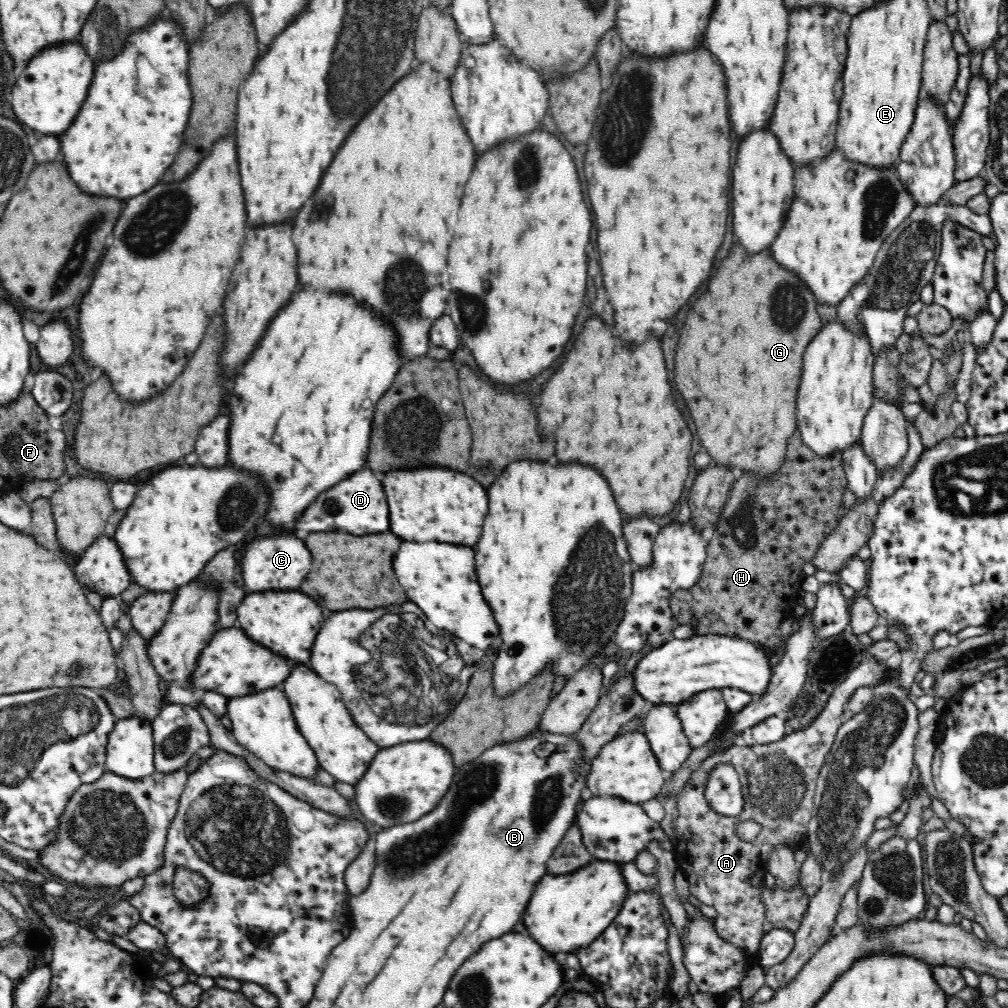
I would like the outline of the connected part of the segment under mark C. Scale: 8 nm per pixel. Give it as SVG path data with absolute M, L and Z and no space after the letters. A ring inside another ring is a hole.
M266 536L258 538L246 548L242 560L242 576L248 592L266 592L266 590L298 590L306 574L312 568L312 558L302 540L294 536Z

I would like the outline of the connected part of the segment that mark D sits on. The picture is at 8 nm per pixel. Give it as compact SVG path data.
M360 470L348 476L348 480L342 480L340 484L336 484L336 488L330 488L322 496L318 496L310 504L308 512L304 512L304 516L296 522L296 528L306 532L338 530L338 532L348 532L356 536L386 532L390 528L390 520L388 520L388 502L386 502L382 482L376 478L376 474L372 474L372 470Z

